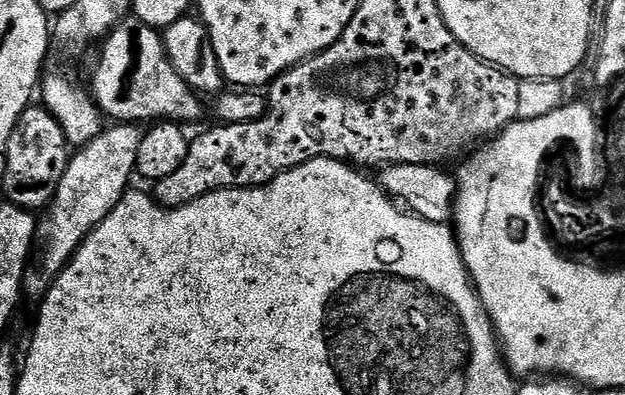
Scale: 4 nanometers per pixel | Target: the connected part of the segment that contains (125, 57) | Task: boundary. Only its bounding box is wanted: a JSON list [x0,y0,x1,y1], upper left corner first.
[91,20,202,124]

